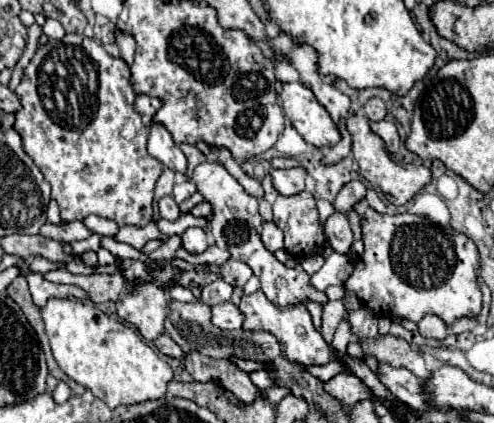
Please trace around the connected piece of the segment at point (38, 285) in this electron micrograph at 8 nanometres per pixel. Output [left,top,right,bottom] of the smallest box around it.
[27,273,87,307]

